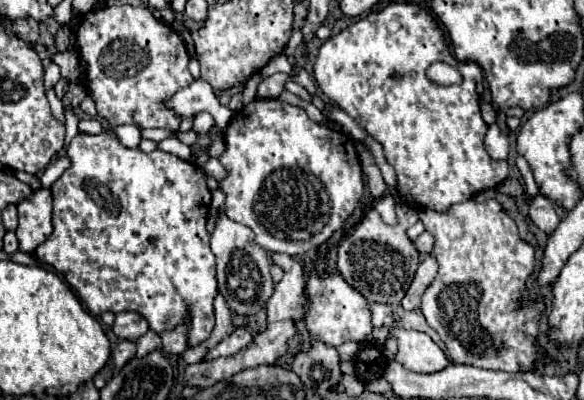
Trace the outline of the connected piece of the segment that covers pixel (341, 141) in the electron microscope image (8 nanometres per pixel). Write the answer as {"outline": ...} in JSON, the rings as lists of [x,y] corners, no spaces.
{"outline":[[[255,99],[255,101],[251,101],[249,105],[245,105],[241,111],[237,111],[237,113],[233,115],[233,119],[231,119],[231,123],[229,123],[229,129],[225,131],[223,139],[225,139],[227,149],[225,149],[225,153],[223,153],[219,159],[221,159],[221,163],[225,165],[225,169],[229,171],[229,175],[227,175],[223,181],[219,181],[219,187],[221,187],[221,189],[225,191],[225,195],[227,195],[227,201],[225,201],[225,207],[223,207],[223,209],[225,209],[227,217],[231,217],[231,219],[235,219],[235,221],[239,221],[239,223],[249,225],[249,227],[255,231],[255,241],[257,241],[263,249],[267,249],[269,253],[303,255],[303,253],[307,253],[307,251],[319,247],[319,245],[325,243],[337,229],[343,227],[345,219],[353,213],[353,209],[357,207],[357,203],[359,203],[359,199],[361,199],[361,195],[363,195],[363,187],[365,187],[365,185],[363,185],[361,161],[359,161],[359,153],[357,153],[357,149],[355,149],[353,139],[347,137],[347,135],[341,133],[341,131],[333,131],[333,129],[327,127],[325,123],[319,125],[319,123],[311,121],[311,119],[307,117],[305,109],[301,109],[301,107],[297,107],[297,105],[289,105],[289,103],[283,103],[283,101],[279,101],[279,99]]]}

